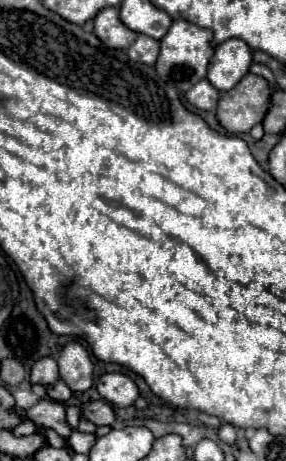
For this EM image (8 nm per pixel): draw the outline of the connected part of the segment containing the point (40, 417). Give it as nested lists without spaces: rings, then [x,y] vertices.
[[[43,398],[29,410],[19,406],[15,406],[13,410],[21,420],[31,420],[39,428],[53,428],[61,438],[67,438],[71,434],[71,428],[65,422],[65,406],[57,404],[55,400]]]

